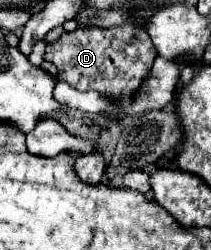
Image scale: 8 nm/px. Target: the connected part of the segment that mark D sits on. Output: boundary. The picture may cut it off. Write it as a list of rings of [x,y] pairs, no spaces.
[[[125,23],[121,27],[79,27],[73,33],[63,33],[55,43],[47,43],[45,59],[55,63],[59,81],[67,81],[77,91],[97,91],[109,99],[109,103],[125,101],[125,107],[139,93],[141,83],[147,79],[157,49],[151,43],[143,25]]]

